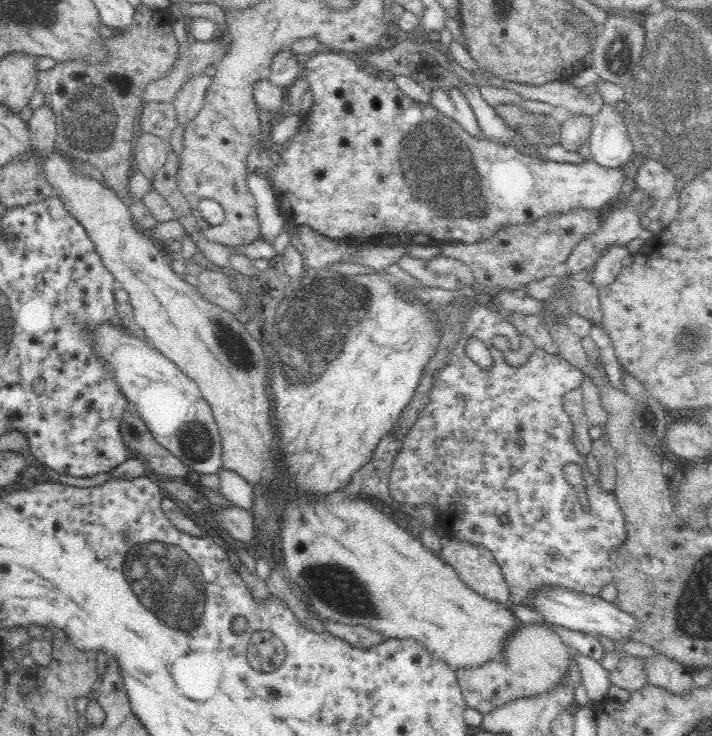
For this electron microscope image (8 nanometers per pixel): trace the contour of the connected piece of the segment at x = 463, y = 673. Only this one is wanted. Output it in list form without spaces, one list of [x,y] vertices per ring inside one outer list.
[[[521,623],[517,629],[506,639],[500,660],[491,660],[479,667],[464,667],[456,669],[455,673],[463,694],[466,706],[479,710],[483,715],[504,706],[510,701],[522,697],[535,697],[555,689],[565,679],[567,670],[571,665],[572,650],[560,636],[544,624]]]

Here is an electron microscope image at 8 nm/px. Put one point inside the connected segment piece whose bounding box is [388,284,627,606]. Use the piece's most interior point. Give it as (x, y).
(487, 443)

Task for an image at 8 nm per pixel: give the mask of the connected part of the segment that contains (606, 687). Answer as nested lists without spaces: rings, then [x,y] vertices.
[[[582,653],[574,657],[580,669],[580,675],[582,675],[581,684],[584,685],[589,700],[598,704],[610,699],[610,687],[612,686],[609,679],[610,672],[604,670],[599,661],[582,655]]]

